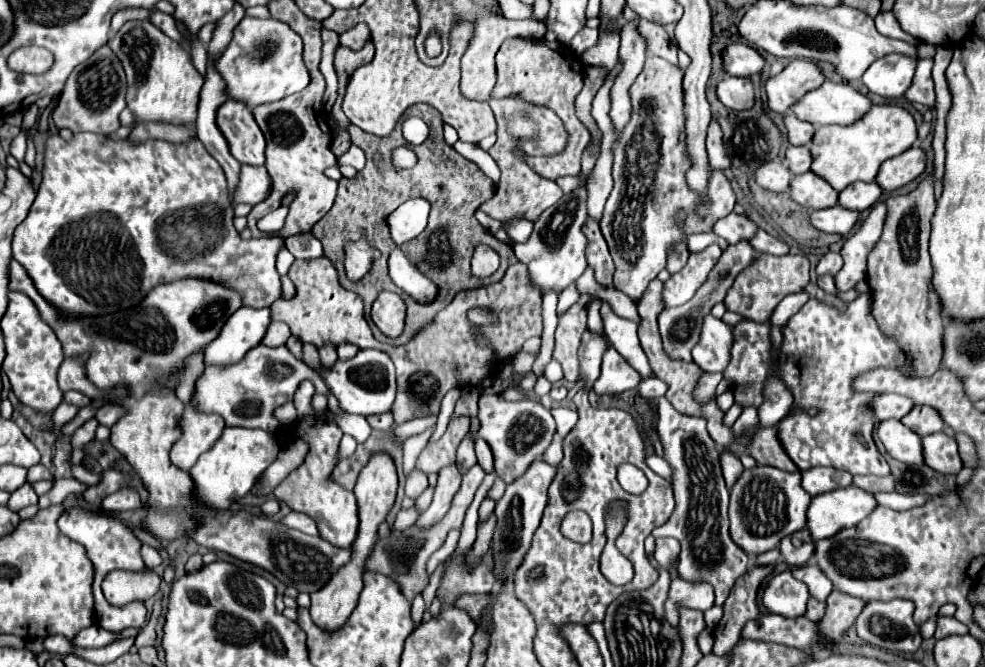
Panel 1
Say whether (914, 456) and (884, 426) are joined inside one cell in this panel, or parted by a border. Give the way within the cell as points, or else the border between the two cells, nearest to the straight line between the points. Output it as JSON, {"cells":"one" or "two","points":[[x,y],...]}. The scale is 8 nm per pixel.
{"cells":"one","points":[[914,451]]}

